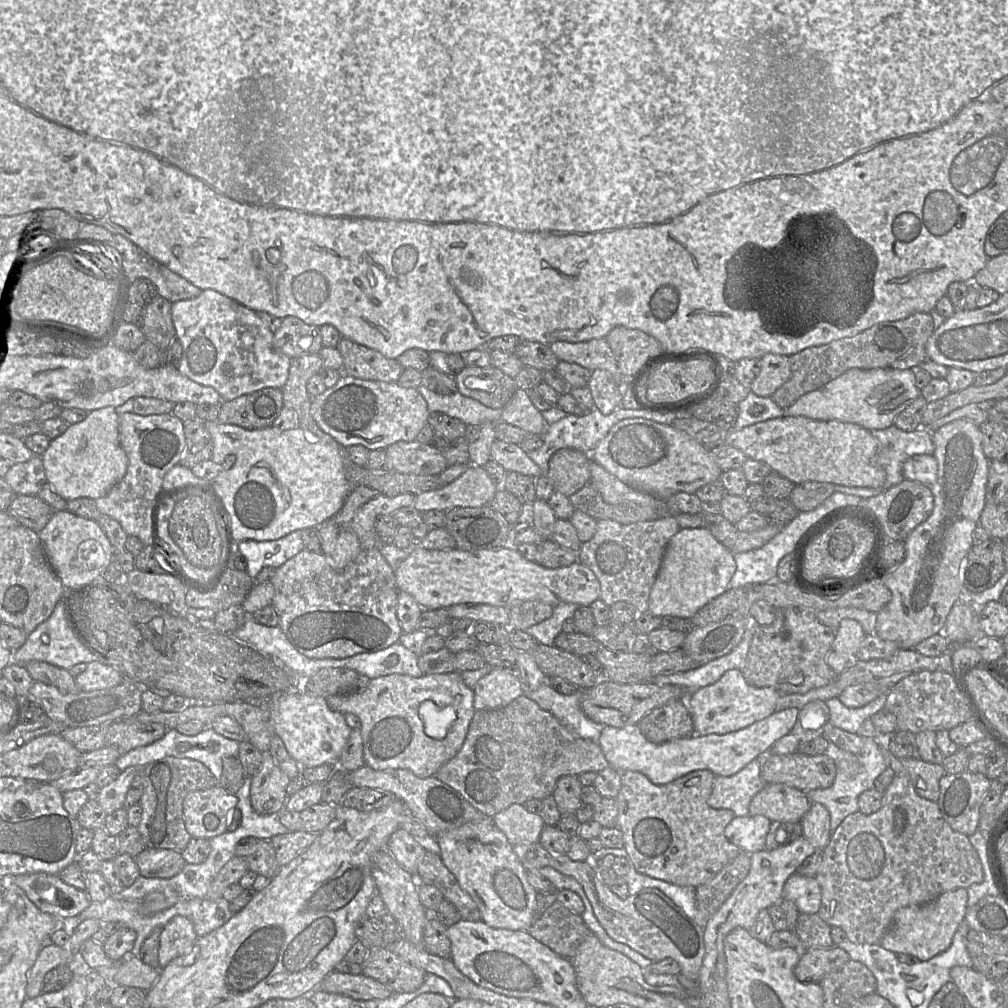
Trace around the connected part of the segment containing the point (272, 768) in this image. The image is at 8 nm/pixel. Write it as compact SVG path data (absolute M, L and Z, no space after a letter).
M262 752L260 770L251 777L250 801L261 815L279 813L287 801L286 787L291 780L275 763L269 752Z

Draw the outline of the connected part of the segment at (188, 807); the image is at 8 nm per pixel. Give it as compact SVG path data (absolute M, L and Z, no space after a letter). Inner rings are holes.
M221 785L190 792L183 801L184 824L192 838L211 839L228 831L229 817L237 807L236 794Z

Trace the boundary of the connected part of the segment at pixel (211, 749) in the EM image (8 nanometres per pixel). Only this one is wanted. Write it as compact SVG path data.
M205 727L201 733L195 736L187 736L181 734L176 729L168 729L161 739L149 745L134 748L121 755L115 762L115 765L119 770L123 771L132 766L145 767L150 763L168 756L176 758L190 758L203 763L220 782L223 773L223 759L226 757L238 757L238 752L238 741L228 739L218 734L211 727Z

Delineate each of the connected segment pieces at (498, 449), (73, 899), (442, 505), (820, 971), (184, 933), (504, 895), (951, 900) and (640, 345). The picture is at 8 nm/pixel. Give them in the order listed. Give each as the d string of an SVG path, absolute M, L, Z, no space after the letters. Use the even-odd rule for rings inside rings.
M496 439L491 445L490 456L507 472L519 472L534 478L544 475L541 468L519 444L507 443Z
M21 874L10 877L9 882L19 886L42 912L62 920L75 920L91 903L86 891L65 883L58 875Z
M468 464L454 481L439 489L416 495L413 507L420 512L480 507L488 505L497 490L498 487L483 466Z
M836 945L830 948L801 949L794 975L801 982L819 983L827 974L837 971L850 959L849 954Z
M175 916L162 927L158 953L159 969L182 957L182 965L193 964L198 958L198 935L193 923L184 916Z
M491 818L464 824L458 828L443 832L436 836L439 856L465 891L477 905L481 920L493 928L527 931L537 916L537 893L527 880L526 870L515 855L513 846L505 835L494 825Z
M958 888L944 892L926 904L898 909L894 914L890 929L881 939L880 945L894 953L911 954L919 961L933 958L951 945L957 928L965 919L967 900L967 889Z
M618 326L605 337L623 376L630 380L638 370L657 353L661 344L645 332Z

